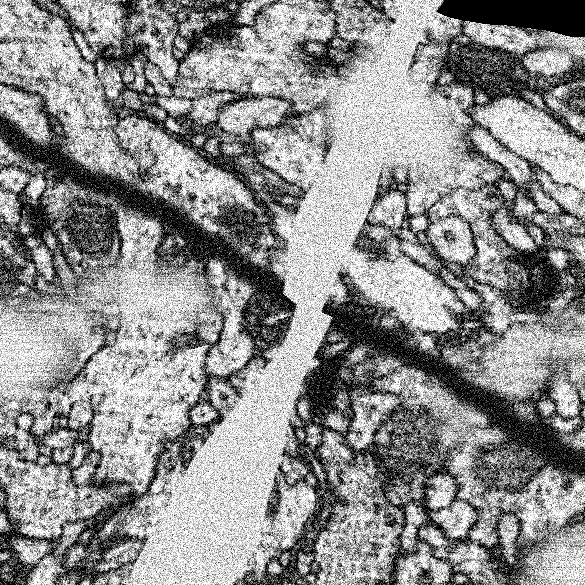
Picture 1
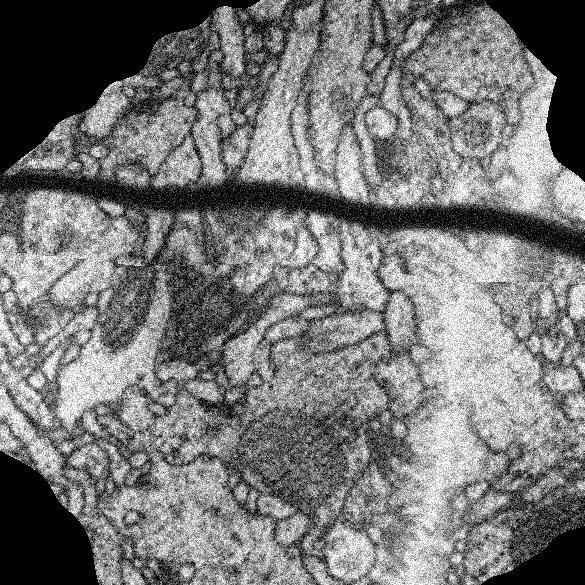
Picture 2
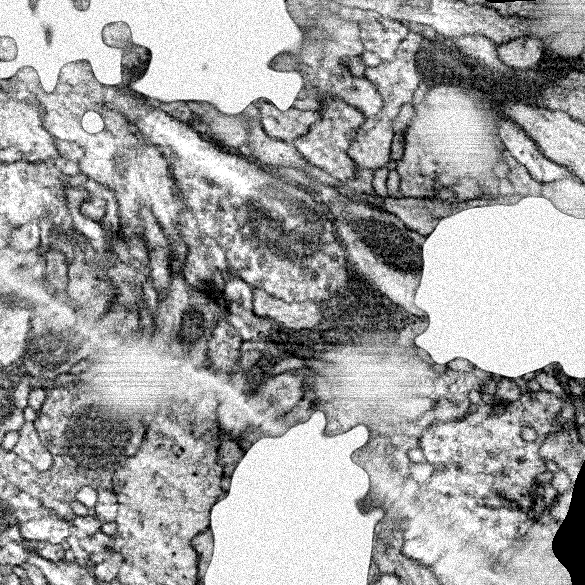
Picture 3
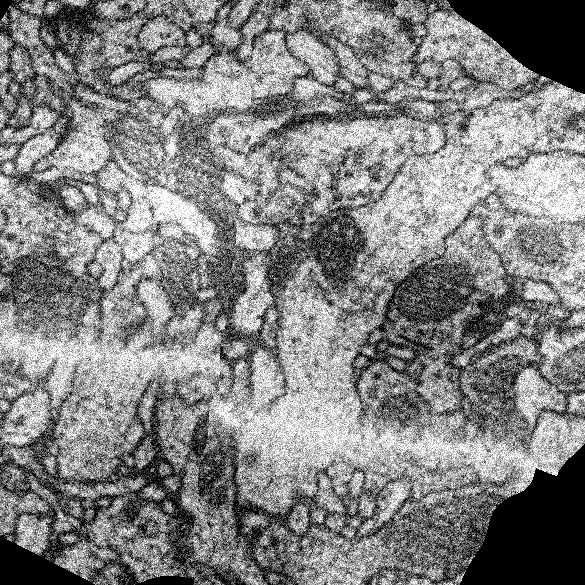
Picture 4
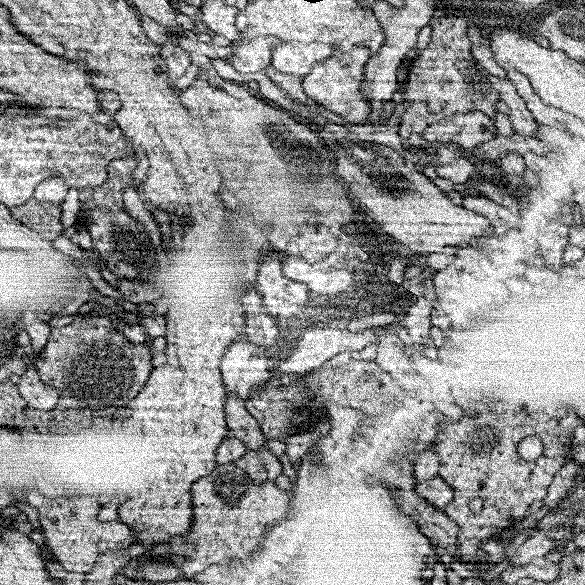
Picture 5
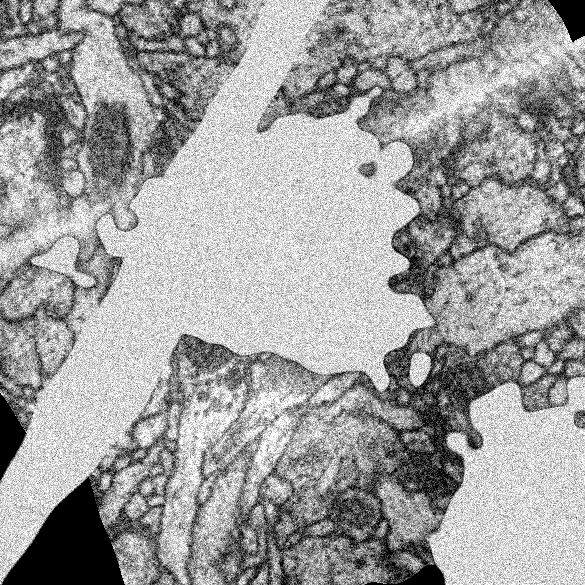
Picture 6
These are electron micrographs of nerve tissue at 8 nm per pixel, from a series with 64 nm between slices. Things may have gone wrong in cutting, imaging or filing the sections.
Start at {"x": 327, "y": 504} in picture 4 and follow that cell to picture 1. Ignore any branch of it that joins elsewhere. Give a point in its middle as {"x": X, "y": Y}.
{"x": 62, "y": 438}

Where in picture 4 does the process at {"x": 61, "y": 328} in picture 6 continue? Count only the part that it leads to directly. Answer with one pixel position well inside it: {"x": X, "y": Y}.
{"x": 308, "y": 49}

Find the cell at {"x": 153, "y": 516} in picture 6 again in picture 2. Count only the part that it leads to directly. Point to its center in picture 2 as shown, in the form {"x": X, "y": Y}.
{"x": 273, "y": 36}

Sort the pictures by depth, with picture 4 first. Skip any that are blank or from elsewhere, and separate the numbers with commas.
4, 1, 5, 3, 2, 6

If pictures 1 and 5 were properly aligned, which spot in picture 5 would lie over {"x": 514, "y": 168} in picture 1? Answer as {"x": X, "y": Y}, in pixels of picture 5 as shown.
{"x": 504, "y": 92}

